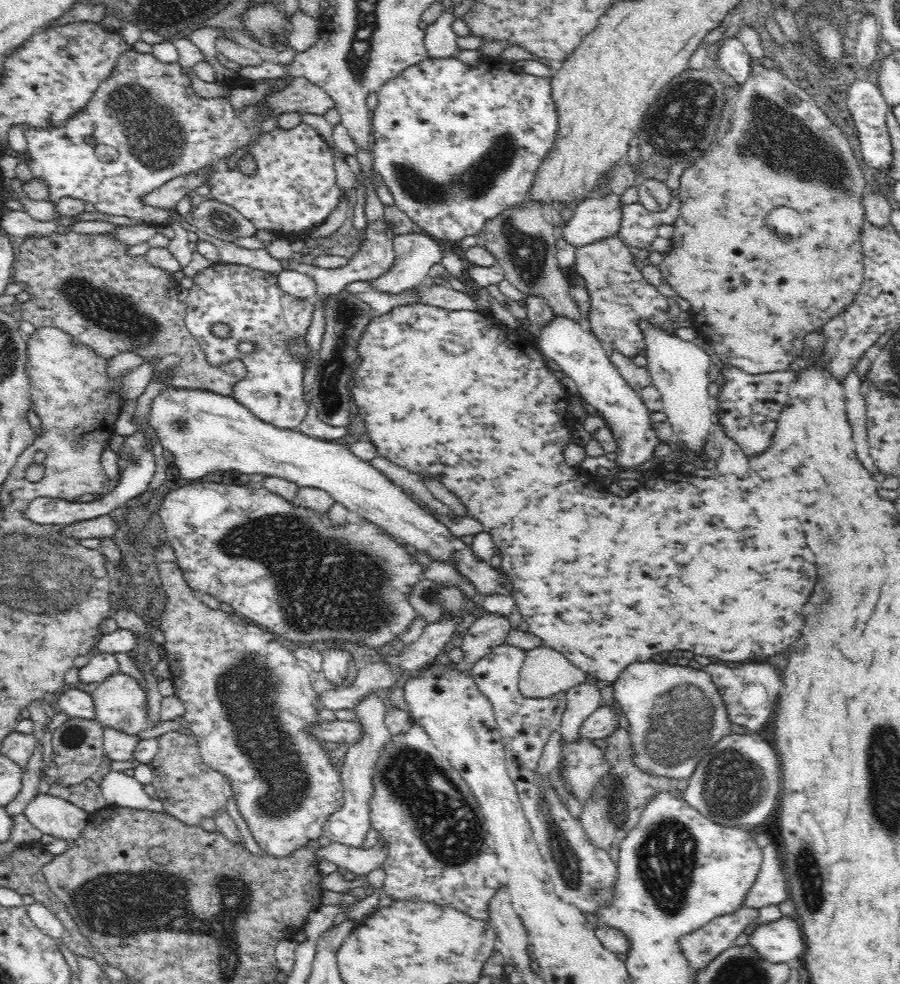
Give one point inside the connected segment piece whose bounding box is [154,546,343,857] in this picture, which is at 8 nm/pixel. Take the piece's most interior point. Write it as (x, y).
(264, 687)

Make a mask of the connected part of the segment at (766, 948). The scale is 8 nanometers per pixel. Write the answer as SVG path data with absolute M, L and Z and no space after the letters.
M791 917L762 923L749 937L749 944L769 964L787 964L793 967L803 955L802 931Z

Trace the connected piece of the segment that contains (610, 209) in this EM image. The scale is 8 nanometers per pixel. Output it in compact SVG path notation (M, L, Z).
M588 198L578 206L570 224L561 226L560 235L574 248L585 247L620 232L620 198Z

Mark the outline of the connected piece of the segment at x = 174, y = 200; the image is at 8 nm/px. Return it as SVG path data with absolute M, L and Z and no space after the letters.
M186 175L176 177L166 182L160 188L154 189L150 194L141 198L144 205L162 209L168 212L178 213L179 204L186 198L190 200L190 192L195 191L204 183L202 175Z

